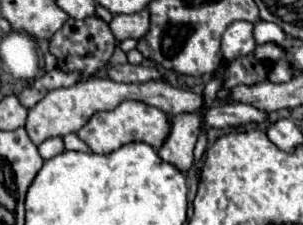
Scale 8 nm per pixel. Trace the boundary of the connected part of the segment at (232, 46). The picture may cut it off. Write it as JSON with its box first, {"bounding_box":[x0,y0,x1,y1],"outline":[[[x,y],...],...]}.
{"bounding_box":[221,22,255,62],"outline":[[[233,22],[223,38],[221,38],[221,50],[223,50],[223,58],[227,62],[239,58],[239,56],[247,56],[255,50],[255,40],[253,40],[253,24],[251,22]]]}

